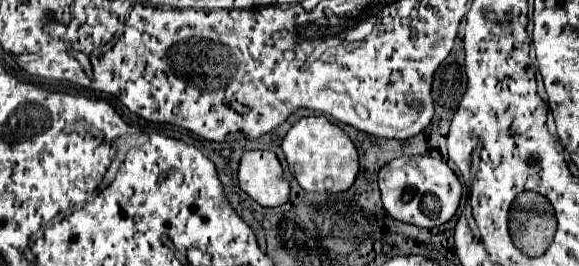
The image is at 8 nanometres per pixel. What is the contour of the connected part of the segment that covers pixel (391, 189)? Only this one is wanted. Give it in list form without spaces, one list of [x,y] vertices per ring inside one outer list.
[[[404,155],[390,161],[380,169],[378,185],[384,209],[394,219],[418,227],[434,227],[450,221],[462,197],[462,185],[456,173],[444,161],[434,159],[430,155],[414,155],[414,157]]]

